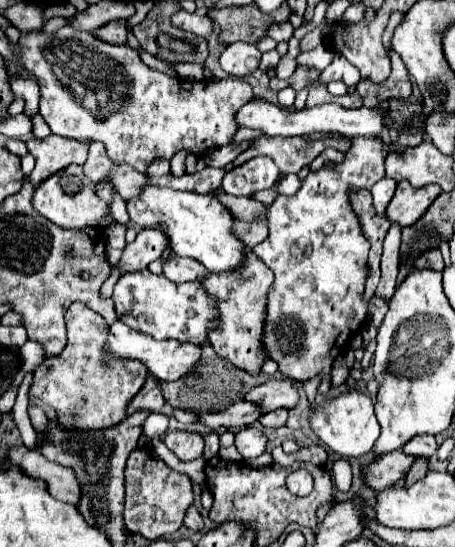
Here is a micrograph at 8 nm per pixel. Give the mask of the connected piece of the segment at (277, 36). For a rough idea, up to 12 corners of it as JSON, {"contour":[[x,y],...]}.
{"contour":[[279,23],[269,29],[275,41],[289,41],[295,33],[293,25]]}

